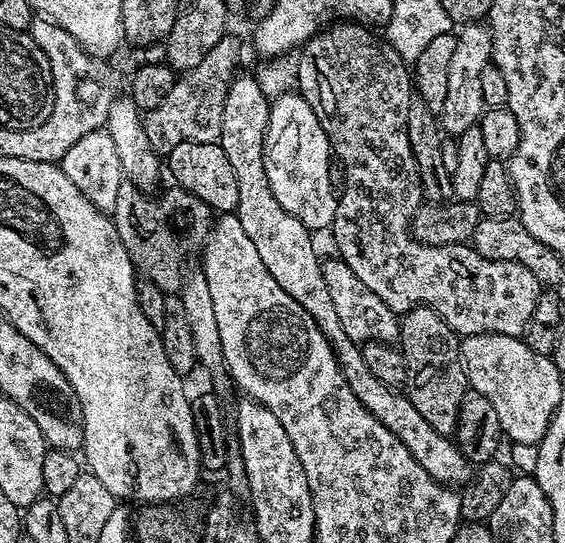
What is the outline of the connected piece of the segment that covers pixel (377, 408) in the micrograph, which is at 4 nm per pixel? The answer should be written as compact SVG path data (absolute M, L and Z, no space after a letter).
M255 75L236 76L229 87L229 95L225 95L225 111L221 111L221 135L217 144L225 151L225 159L229 159L233 171L237 175L239 202L235 208L241 219L241 227L245 227L245 235L253 239L253 247L257 247L257 255L261 255L261 263L265 263L269 275L281 283L281 291L293 295L305 311L321 327L327 337L331 350L335 352L337 363L345 375L345 383L357 399L378 421L405 447L409 447L409 455L429 471L434 481L448 487L462 487L471 480L473 466L465 459L451 437L441 435L432 425L418 413L417 407L408 399L406 392L393 386L387 386L369 371L368 364L362 358L360 346L349 335L345 335L345 327L341 327L341 319L337 316L337 307L333 307L333 298L329 296L329 287L325 283L323 261L311 242L312 230L307 229L301 219L289 215L281 203L273 195L273 187L269 187L269 175L265 175L265 131L269 127L271 101L258 86Z

